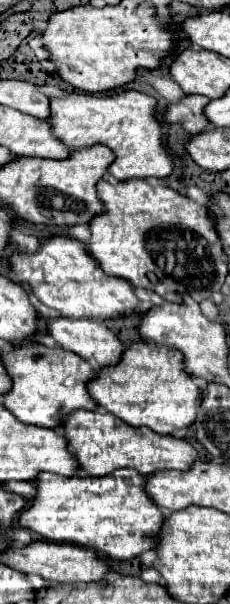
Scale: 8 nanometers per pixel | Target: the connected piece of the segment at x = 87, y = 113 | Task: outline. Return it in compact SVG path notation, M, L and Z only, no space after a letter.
M120 89L120 93L100 95L70 93L66 97L52 99L52 117L48 121L56 137L70 149L92 147L98 143L110 147L116 153L116 161L108 173L120 181L146 177L164 179L174 171L174 161L162 143L158 103L150 95L124 89Z

